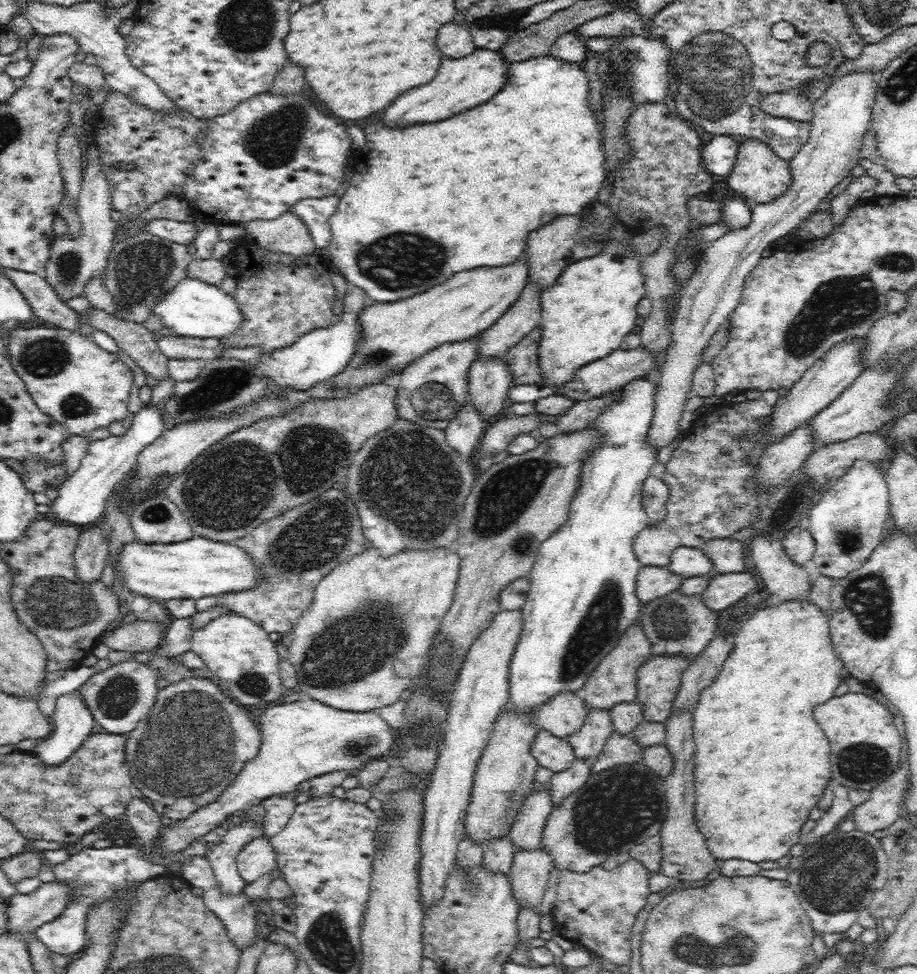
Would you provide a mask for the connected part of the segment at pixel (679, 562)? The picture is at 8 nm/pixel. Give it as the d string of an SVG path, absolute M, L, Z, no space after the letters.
M680 546L672 552L668 569L682 578L701 577L712 573L712 561L702 549Z

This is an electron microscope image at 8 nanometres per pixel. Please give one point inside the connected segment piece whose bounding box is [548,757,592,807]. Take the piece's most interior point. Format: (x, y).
(562, 784)

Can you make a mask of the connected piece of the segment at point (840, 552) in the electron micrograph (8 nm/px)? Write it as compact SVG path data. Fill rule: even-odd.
M856 460L809 510L808 531L814 539L812 560L822 575L834 580L860 568L882 542L882 528L889 509L889 488L874 462Z

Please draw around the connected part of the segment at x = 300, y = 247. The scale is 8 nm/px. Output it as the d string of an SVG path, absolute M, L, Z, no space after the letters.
M292 211L272 220L256 219L244 226L245 236L265 250L296 258L315 252L308 226Z

